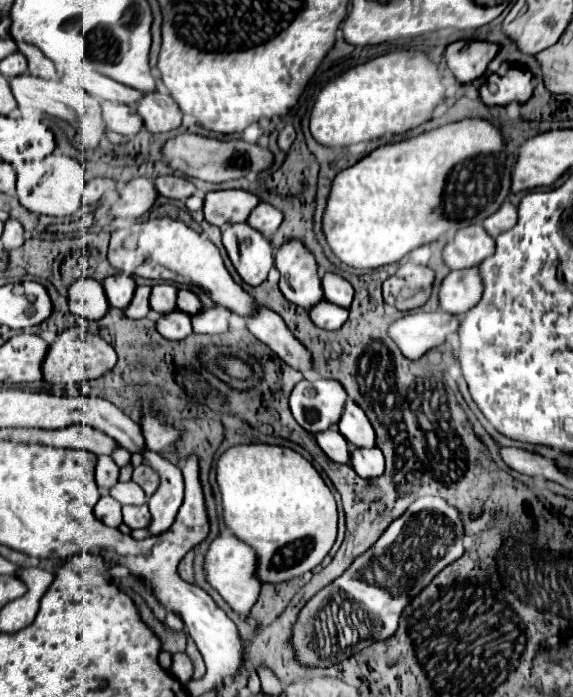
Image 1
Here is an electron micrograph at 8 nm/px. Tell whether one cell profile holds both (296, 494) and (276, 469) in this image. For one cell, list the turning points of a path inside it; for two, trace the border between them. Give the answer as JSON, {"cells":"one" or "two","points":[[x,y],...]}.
{"cells":"one","points":[[286,482]]}

